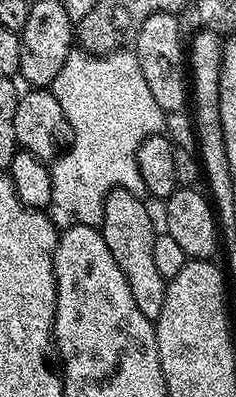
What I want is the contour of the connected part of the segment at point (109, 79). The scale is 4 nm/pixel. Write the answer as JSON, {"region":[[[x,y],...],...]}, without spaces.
{"region":[[[72,50],[69,58],[65,58],[65,66],[61,66],[57,78],[53,78],[49,91],[57,98],[57,102],[61,102],[61,110],[65,110],[65,118],[69,118],[69,126],[71,127],[71,143],[67,151],[50,165],[51,177],[53,178],[53,198],[49,209],[51,221],[59,230],[70,228],[73,224],[84,224],[90,228],[99,228],[103,223],[103,203],[113,189],[124,188],[136,194],[144,191],[141,170],[137,170],[137,150],[145,138],[160,135],[164,131],[165,113],[161,110],[161,106],[157,106],[157,98],[153,98],[152,92],[149,91],[149,82],[145,82],[145,74],[141,74],[141,66],[137,62],[137,58],[127,50],[109,52],[103,56],[82,50]]]}

